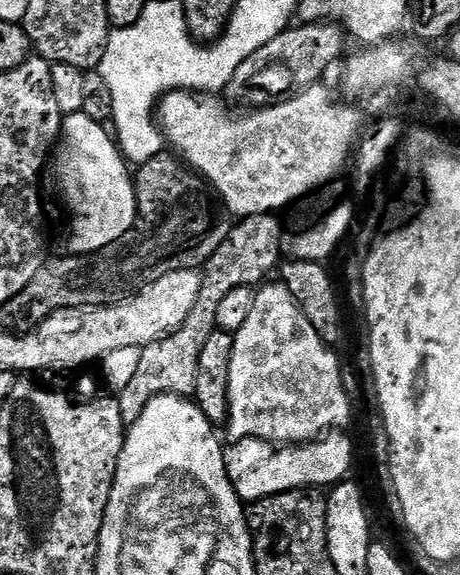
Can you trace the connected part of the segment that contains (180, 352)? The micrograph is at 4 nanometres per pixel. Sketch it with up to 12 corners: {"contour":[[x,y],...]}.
{"contour":[[275,213],[237,221],[203,267],[180,330],[143,347],[124,423],[160,394],[195,395],[218,306],[281,261]]}

